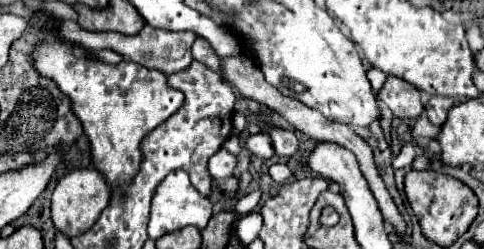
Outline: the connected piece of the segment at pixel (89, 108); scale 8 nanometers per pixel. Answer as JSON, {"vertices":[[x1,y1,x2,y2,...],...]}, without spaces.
{"vertices":[[43,34,41,44,35,50,35,68,45,78,57,82,57,86,71,98,77,118,83,122,83,130,89,136,93,166,103,172,107,184,127,184,137,174,141,164,141,140,149,130,163,124,183,104,183,94,167,84,167,76,159,70,137,66,137,62,123,62,107,66,99,60,87,60,77,56,73,44]]}

